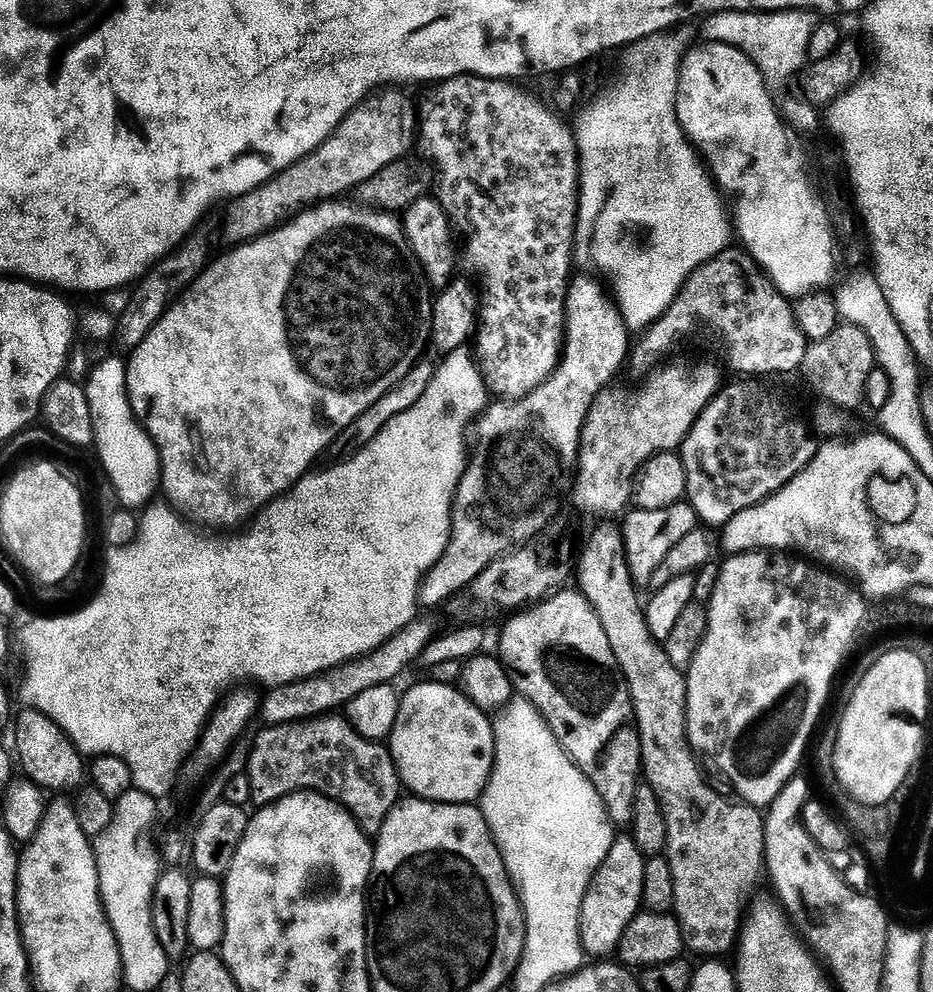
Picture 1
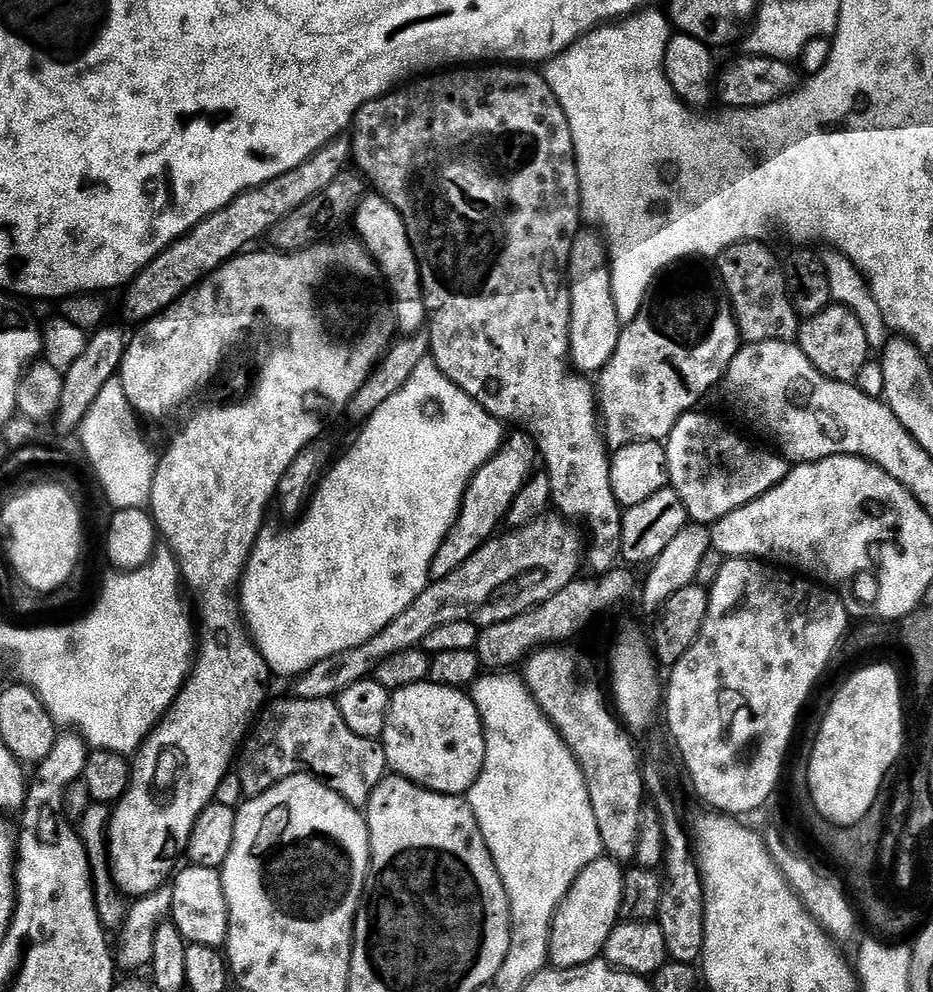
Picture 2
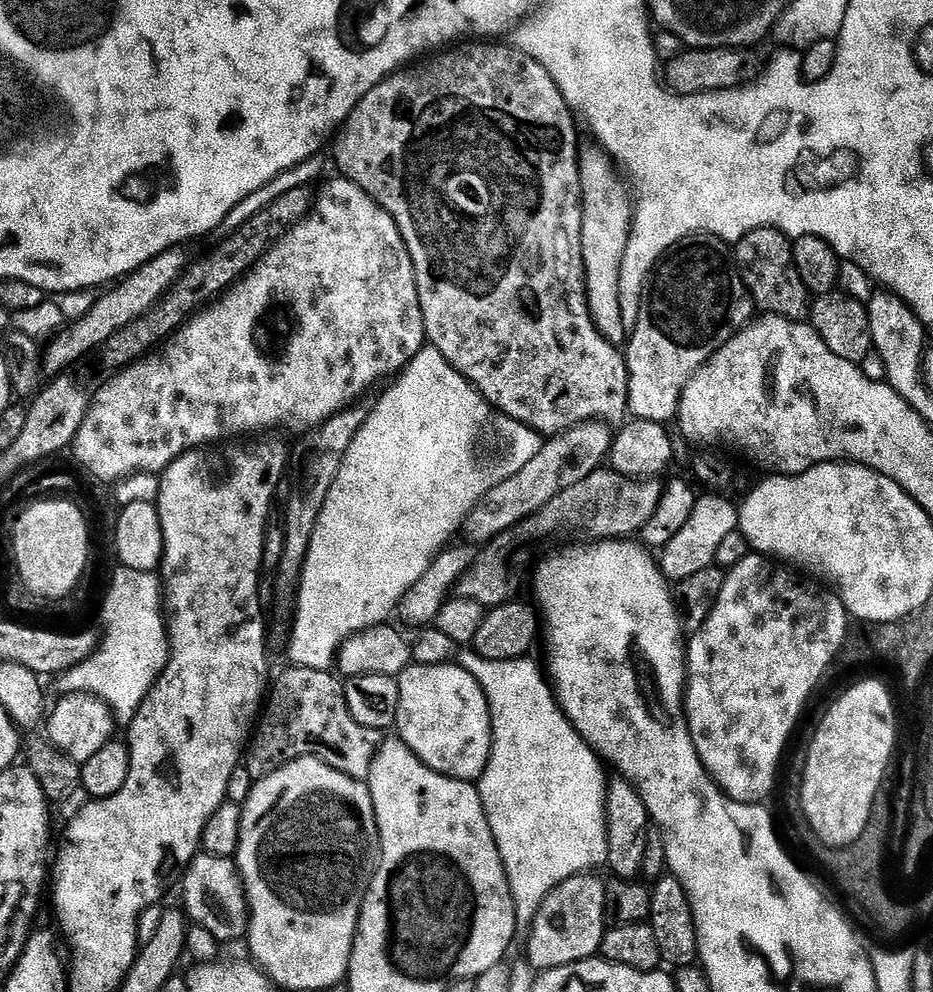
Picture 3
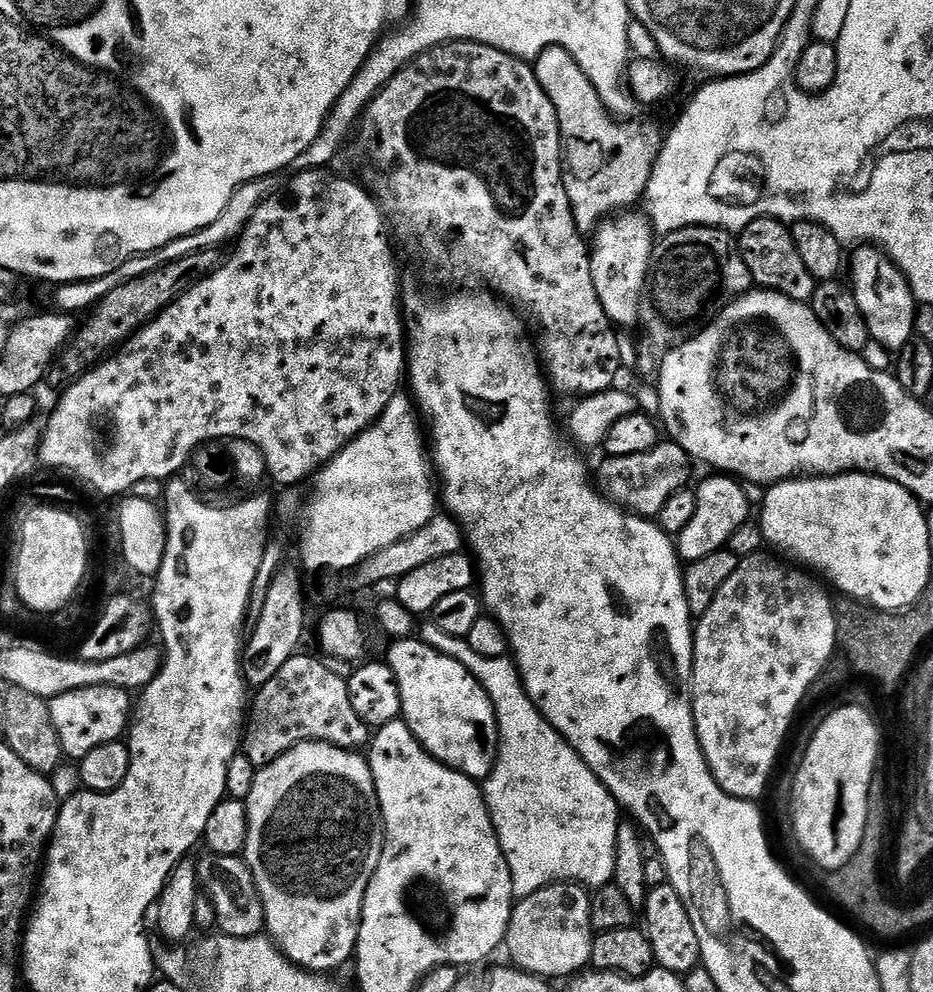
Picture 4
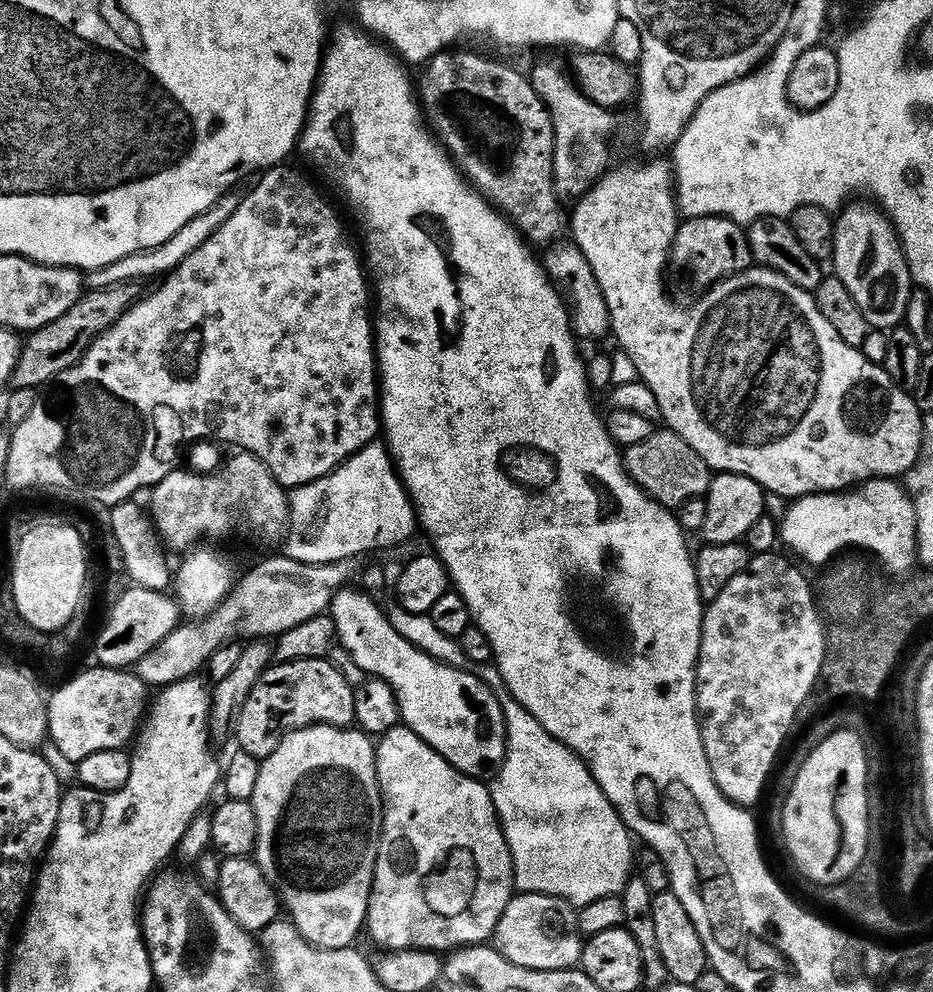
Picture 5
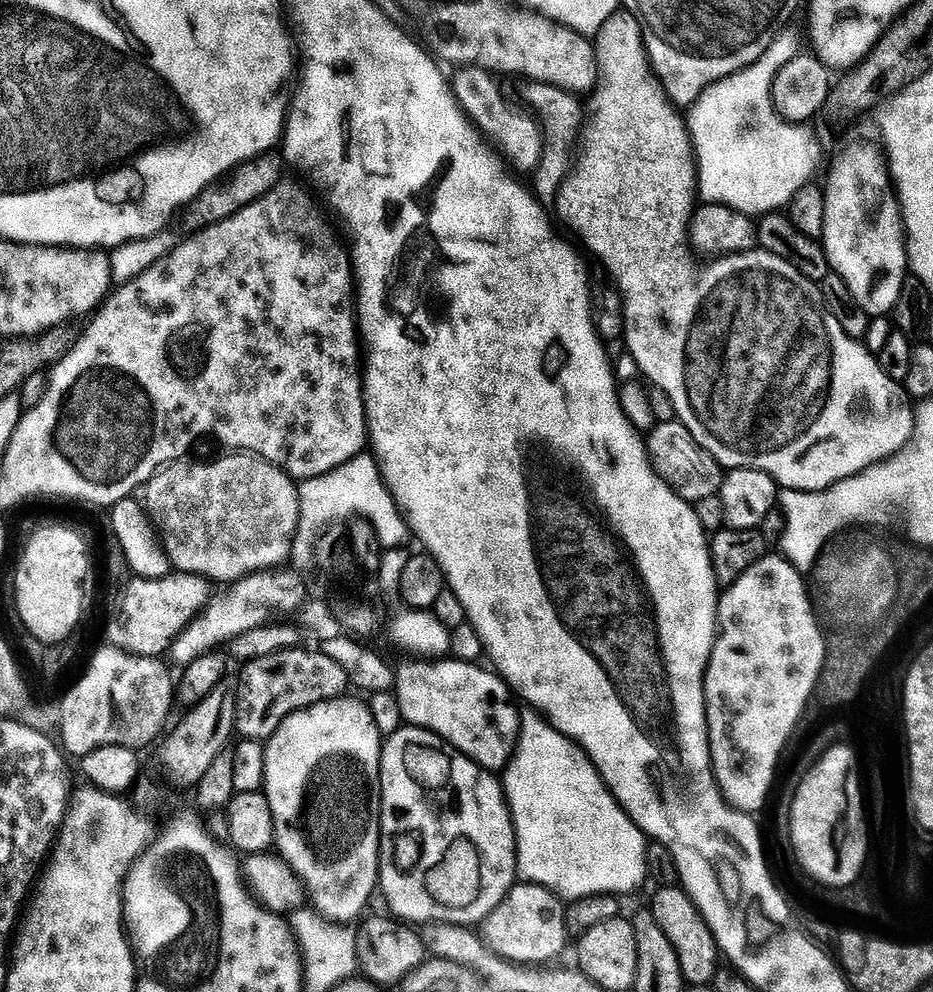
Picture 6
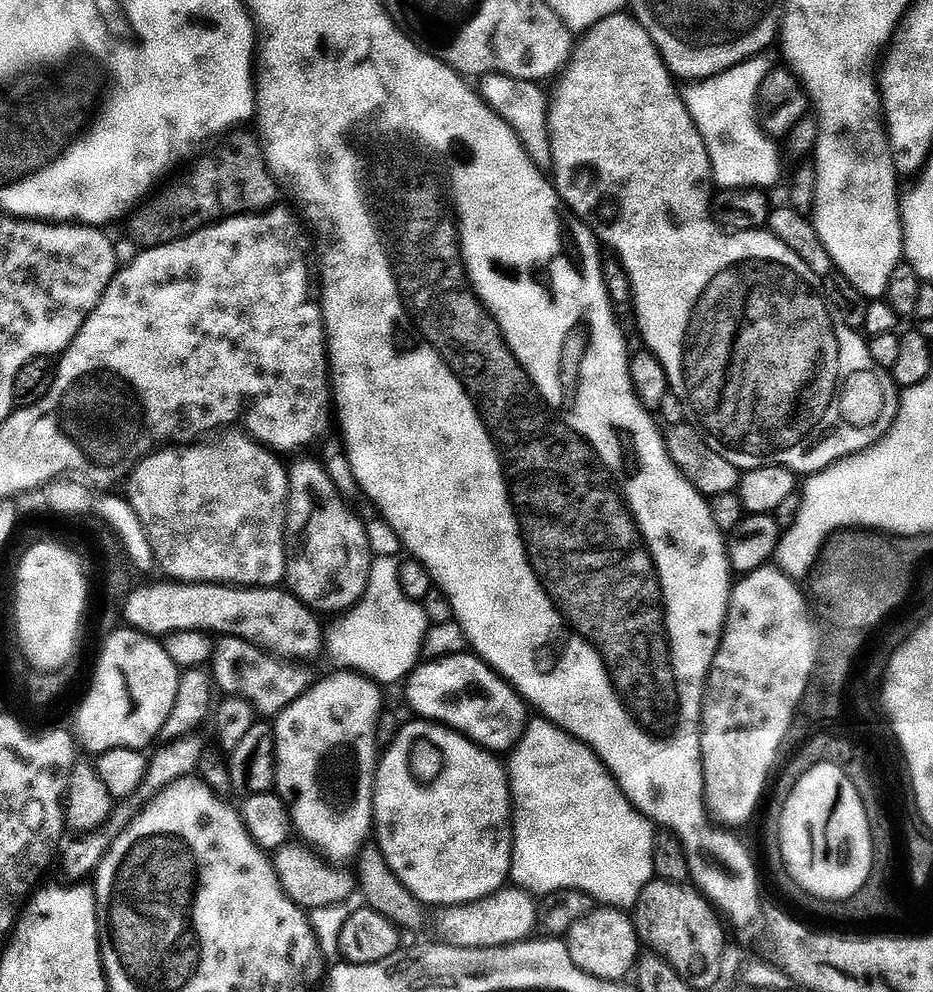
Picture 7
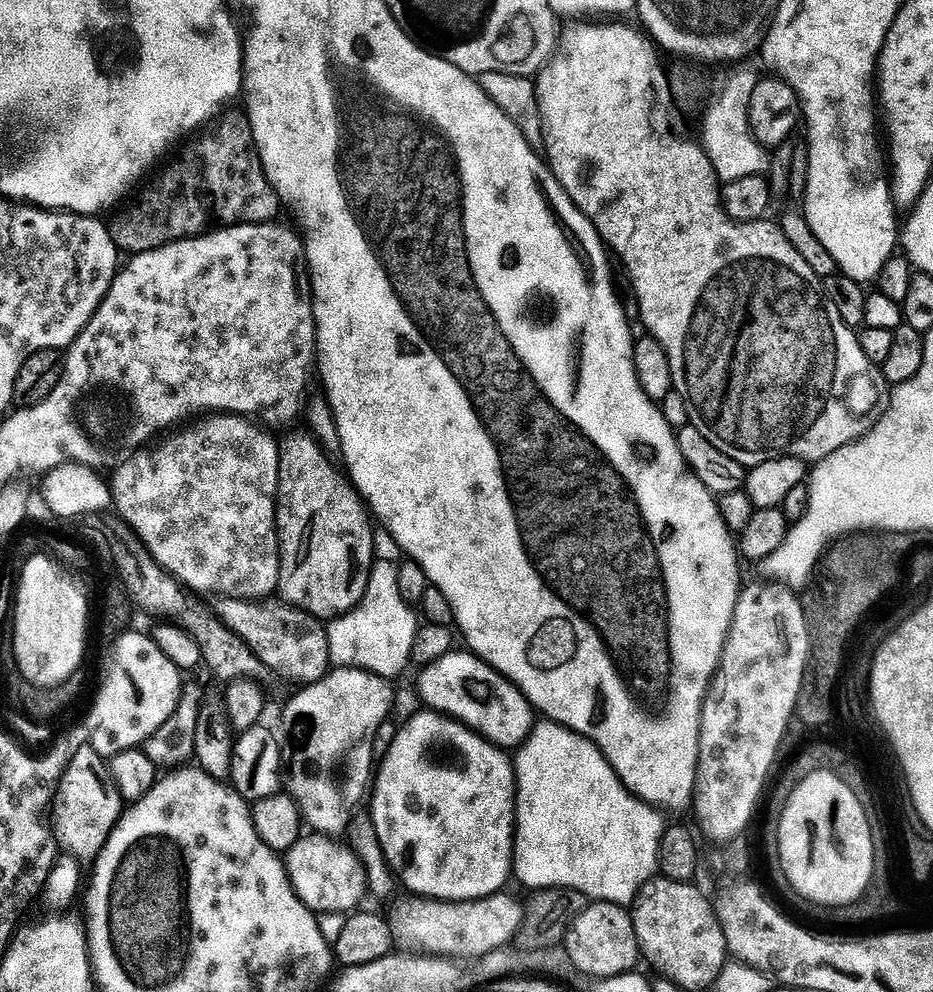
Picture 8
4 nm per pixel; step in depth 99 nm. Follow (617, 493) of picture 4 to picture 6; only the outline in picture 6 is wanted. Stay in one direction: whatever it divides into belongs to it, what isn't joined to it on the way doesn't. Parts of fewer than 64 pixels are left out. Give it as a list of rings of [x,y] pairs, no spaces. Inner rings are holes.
[[[679,422],[670,424],[657,423],[651,432],[647,433],[648,457],[652,459],[652,467],[662,477],[677,496],[689,502],[717,495],[724,485],[725,469],[704,449]]]

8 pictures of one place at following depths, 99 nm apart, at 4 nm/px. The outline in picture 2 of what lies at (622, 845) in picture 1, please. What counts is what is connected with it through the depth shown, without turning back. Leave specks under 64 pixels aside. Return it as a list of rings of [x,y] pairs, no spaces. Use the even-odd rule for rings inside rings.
[[[601,854],[582,870],[582,874],[578,874],[578,878],[574,878],[552,919],[551,967],[573,968],[579,964],[589,964],[603,953],[614,926],[622,916],[625,873],[621,861]]]

